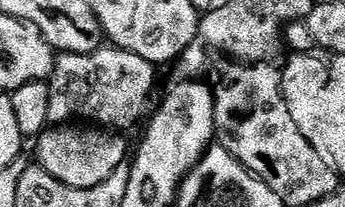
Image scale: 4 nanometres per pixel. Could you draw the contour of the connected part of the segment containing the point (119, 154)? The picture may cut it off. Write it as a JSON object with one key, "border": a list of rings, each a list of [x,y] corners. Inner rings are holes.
{"border":[[[64,124],[48,128],[39,135],[35,154],[38,165],[42,166],[49,176],[61,180],[61,184],[69,184],[73,188],[93,188],[109,176],[129,158],[127,142],[122,133],[112,132],[106,128],[88,128],[83,124]]]}

